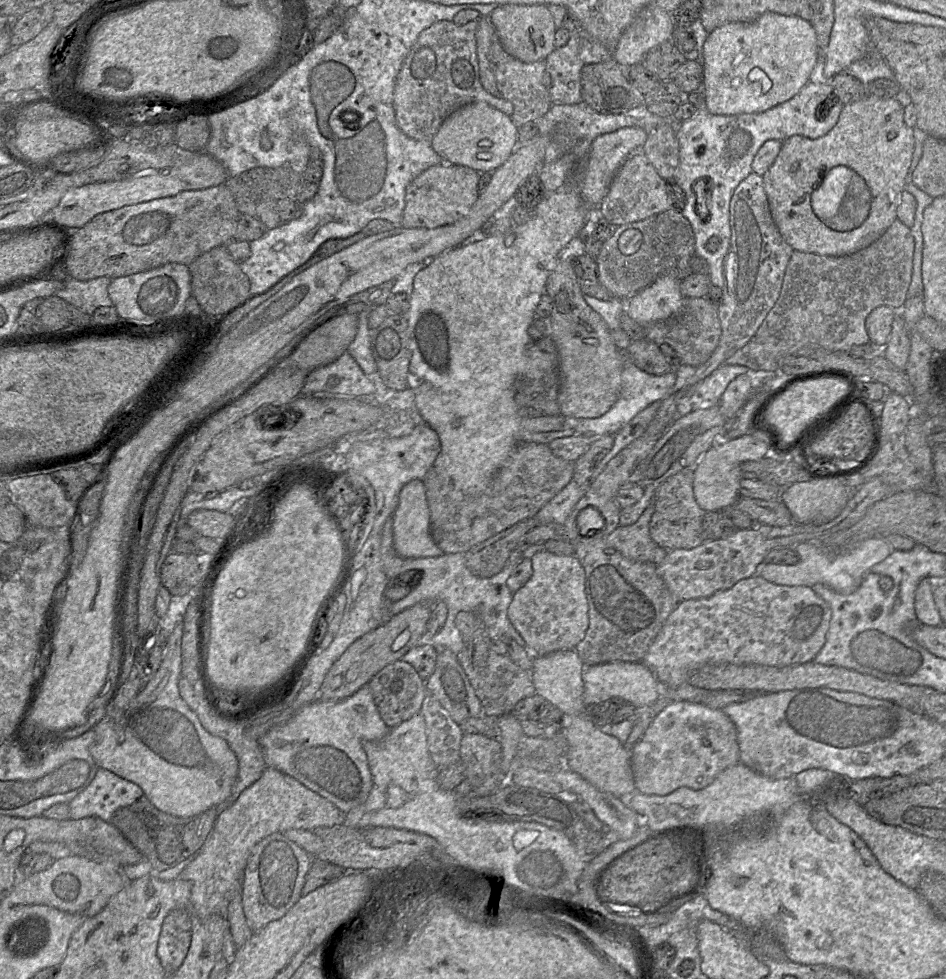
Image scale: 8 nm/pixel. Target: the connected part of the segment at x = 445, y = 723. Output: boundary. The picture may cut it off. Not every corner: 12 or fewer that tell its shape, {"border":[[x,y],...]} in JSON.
{"border":[[427,690],[420,713],[437,767],[460,761],[464,732]]}

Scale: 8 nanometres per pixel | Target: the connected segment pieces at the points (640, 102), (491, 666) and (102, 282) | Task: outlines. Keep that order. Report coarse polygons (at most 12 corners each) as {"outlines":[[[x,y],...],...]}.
{"outlines":[[[614,59],[581,70],[583,102],[602,114],[645,105]],[[467,643],[457,659],[483,714],[512,714],[536,692],[529,671],[489,652],[475,667]],[[109,277],[67,278],[55,296],[92,315],[113,306]]]}

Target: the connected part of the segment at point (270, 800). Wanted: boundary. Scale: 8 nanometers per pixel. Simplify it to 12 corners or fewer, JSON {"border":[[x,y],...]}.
{"border":[[266,767],[219,809],[177,878],[200,918],[227,917],[274,832],[343,824],[332,802]]}

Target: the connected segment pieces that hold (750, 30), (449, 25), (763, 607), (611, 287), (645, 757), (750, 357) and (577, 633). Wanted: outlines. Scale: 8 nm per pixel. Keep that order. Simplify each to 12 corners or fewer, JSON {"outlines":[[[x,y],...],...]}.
{"outlines":[[[765,12],[702,49],[713,115],[794,97],[817,60],[815,29]],[[478,20],[424,29],[397,75],[396,124],[431,142],[450,114],[510,101],[481,84]],[[753,575],[678,603],[643,663],[667,688],[709,663],[783,667],[826,642],[809,586]],[[671,208],[618,226],[599,283],[629,300],[692,271],[695,235]],[[674,701],[630,750],[635,792],[701,790],[740,762],[723,710]],[[896,218],[852,254],[793,251],[775,305],[723,364],[869,343],[912,278]],[[535,553],[507,616],[534,655],[589,625],[575,556]]]}

